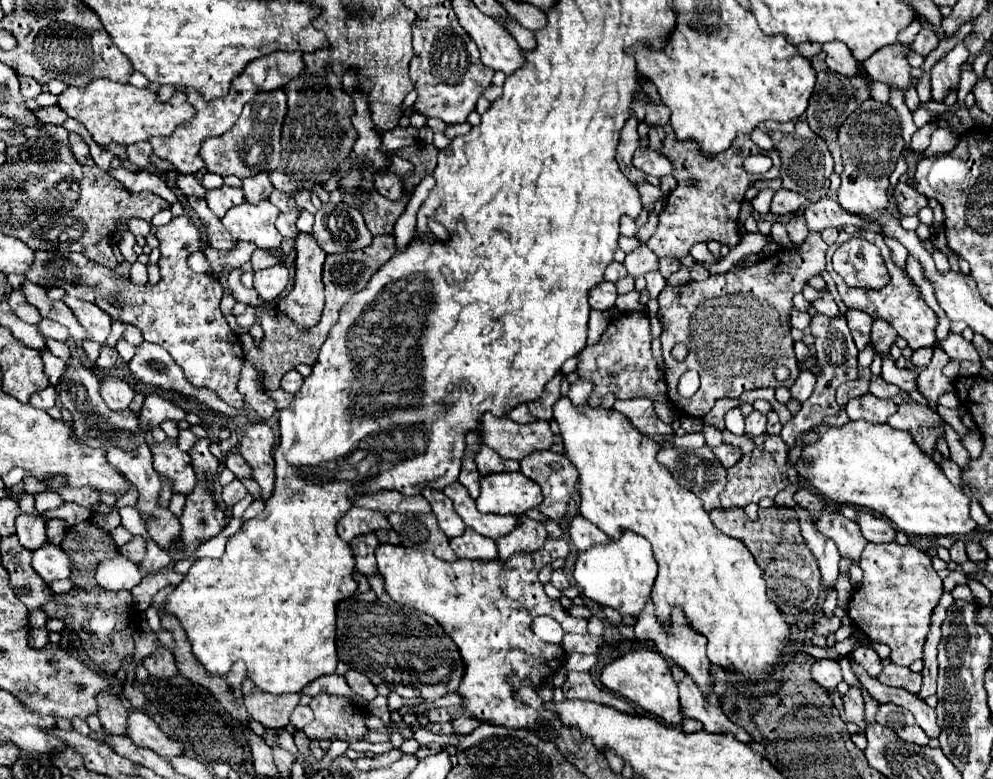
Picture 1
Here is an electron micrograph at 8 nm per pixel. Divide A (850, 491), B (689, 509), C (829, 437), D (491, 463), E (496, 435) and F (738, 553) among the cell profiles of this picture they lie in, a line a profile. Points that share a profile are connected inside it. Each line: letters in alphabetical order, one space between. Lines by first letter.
A C
B F
D
E

